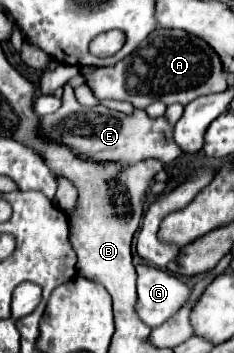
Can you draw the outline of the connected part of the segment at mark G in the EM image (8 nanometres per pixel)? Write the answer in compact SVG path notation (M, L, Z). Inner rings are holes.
M137 266L137 312L151 328L169 320L183 302L187 302L191 288L165 270L151 266Z

